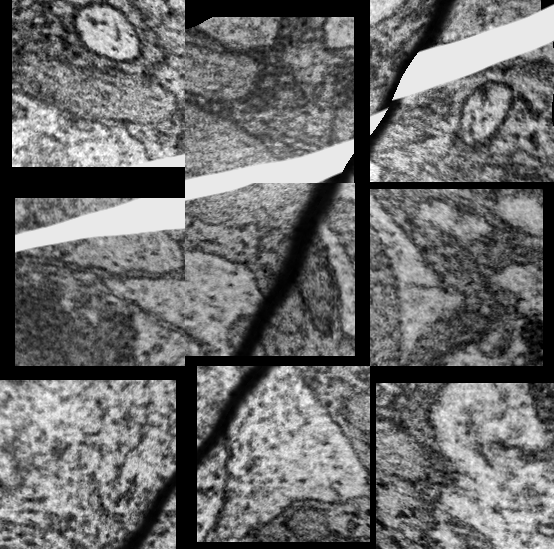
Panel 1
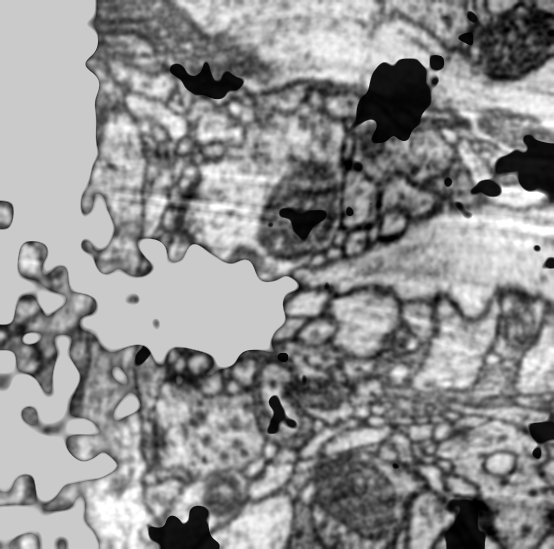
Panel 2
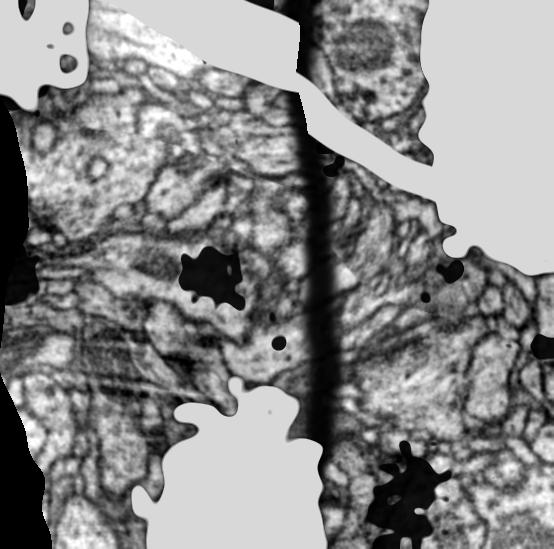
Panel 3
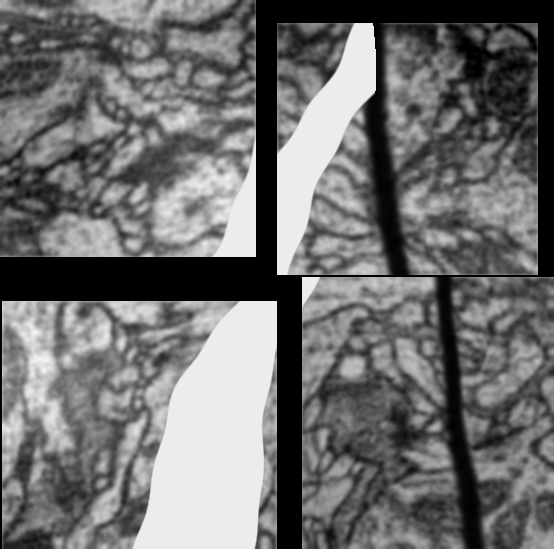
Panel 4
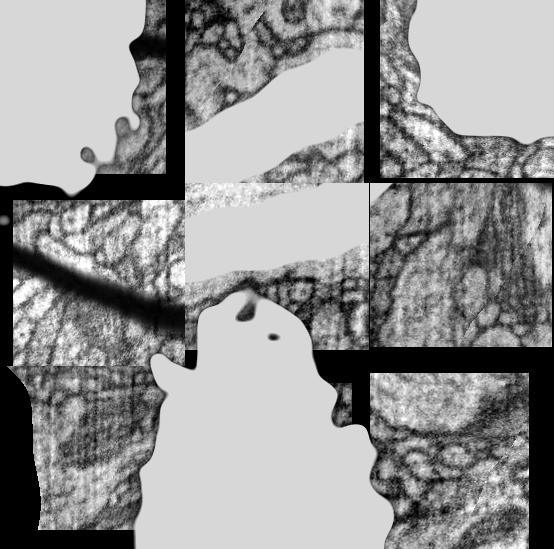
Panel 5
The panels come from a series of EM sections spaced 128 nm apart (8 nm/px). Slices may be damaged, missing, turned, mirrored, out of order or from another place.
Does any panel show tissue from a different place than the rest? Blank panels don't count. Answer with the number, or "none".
1

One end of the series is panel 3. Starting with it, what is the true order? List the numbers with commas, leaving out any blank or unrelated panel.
3, 4, 5, 2

